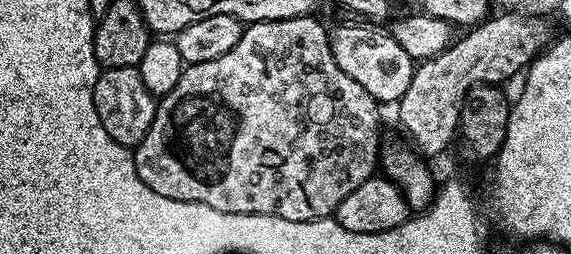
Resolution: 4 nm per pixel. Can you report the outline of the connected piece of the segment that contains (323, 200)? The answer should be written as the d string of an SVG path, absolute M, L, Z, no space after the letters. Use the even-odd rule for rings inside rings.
M317 17L289 18L288 20L272 20L271 22L252 22L243 29L236 48L224 52L224 56L216 56L216 60L204 60L187 65L182 71L180 80L176 80L176 88L172 92L161 95L157 103L152 128L144 136L139 146L133 147L132 157L136 164L136 172L152 192L160 192L168 200L208 204L208 208L216 208L216 212L232 212L233 214L263 214L264 216L280 216L284 220L297 222L315 222L317 218L329 218L334 210L355 188L360 188L364 180L375 177L374 165L379 165L378 137L382 134L382 118L378 115L380 103L348 72L336 64L330 47L330 35L327 27L317 22Z

